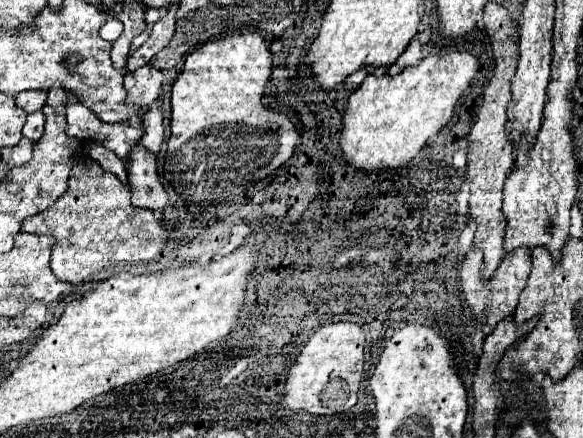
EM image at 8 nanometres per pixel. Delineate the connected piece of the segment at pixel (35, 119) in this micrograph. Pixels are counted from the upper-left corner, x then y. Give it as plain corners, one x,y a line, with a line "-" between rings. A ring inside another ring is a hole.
32,112
28,114
28,120
22,128
22,136
30,138
30,140
38,140
44,134
44,114
42,112

